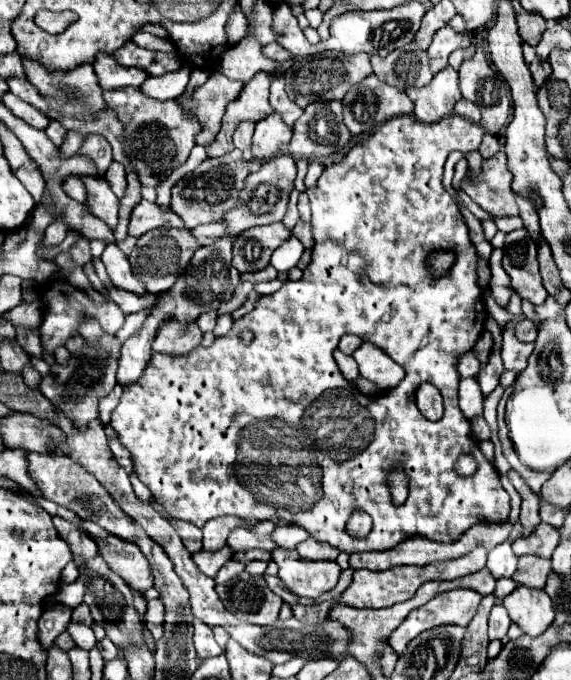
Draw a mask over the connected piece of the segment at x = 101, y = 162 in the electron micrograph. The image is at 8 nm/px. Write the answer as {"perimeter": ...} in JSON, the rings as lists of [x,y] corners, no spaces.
{"perimeter":[[[91,134],[91,136],[87,136],[85,142],[83,142],[83,148],[79,148],[79,154],[81,154],[81,156],[87,156],[87,158],[91,158],[91,160],[95,162],[95,166],[97,166],[97,176],[99,176],[99,178],[105,176],[109,164],[113,162],[111,146],[109,146],[109,142],[105,140],[105,136],[101,136],[101,134]]]}

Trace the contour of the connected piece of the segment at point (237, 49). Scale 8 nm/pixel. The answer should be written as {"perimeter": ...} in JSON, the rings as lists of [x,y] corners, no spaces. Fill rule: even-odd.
{"perimeter":[[[243,38],[237,46],[233,46],[233,52],[227,50],[221,56],[217,72],[231,80],[247,82],[255,72],[275,72],[275,68],[281,68],[281,64],[265,58],[261,54],[261,44],[255,38]]]}

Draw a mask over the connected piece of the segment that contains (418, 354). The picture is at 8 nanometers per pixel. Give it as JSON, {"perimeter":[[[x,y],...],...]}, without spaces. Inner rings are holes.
{"perimeter":[[[451,114],[449,118],[443,118],[435,124],[423,124],[419,120],[415,120],[413,116],[395,116],[395,120],[387,120],[387,124],[379,126],[379,130],[375,134],[371,134],[369,138],[365,138],[363,142],[355,144],[349,154],[339,162],[333,164],[329,168],[325,168],[325,172],[321,174],[319,182],[315,188],[307,190],[311,208],[313,208],[313,216],[311,216],[311,228],[313,228],[313,258],[309,262],[309,266],[303,270],[303,278],[293,282],[287,280],[283,282],[283,286],[267,296],[259,296],[259,300],[255,302],[255,308],[245,314],[241,320],[235,320],[233,328],[217,338],[209,348],[195,348],[191,354],[187,356],[165,356],[165,354],[153,354],[151,362],[147,364],[147,368],[143,370],[143,376],[135,382],[129,384],[127,388],[123,388],[123,396],[117,404],[117,408],[111,414],[111,428],[119,434],[121,444],[131,452],[133,462],[135,462],[135,474],[139,476],[139,480],[151,490],[153,498],[165,508],[165,512],[177,520],[185,520],[191,522],[199,528],[205,526],[207,520],[211,518],[219,518],[225,514],[237,514],[239,518],[257,518],[257,520],[271,520],[271,518],[279,518],[287,524],[297,524],[301,528],[305,528],[309,532],[311,538],[321,540],[321,542],[329,542],[333,546],[337,546],[341,552],[353,554],[353,552],[383,552],[383,550],[391,550],[395,548],[399,542],[411,538],[411,536],[423,536],[429,538],[433,542],[455,542],[459,540],[459,536],[463,532],[467,532],[471,526],[479,524],[479,522],[505,522],[509,518],[509,494],[503,490],[501,482],[499,482],[499,472],[495,470],[495,466],[481,454],[479,446],[473,442],[471,434],[471,422],[463,416],[463,412],[457,406],[457,388],[459,388],[459,372],[457,372],[457,362],[459,356],[469,352],[475,342],[479,340],[479,336],[485,330],[485,320],[487,320],[487,310],[485,310],[485,302],[481,302],[483,292],[477,284],[477,252],[469,240],[469,230],[467,224],[453,200],[453,196],[443,188],[441,184],[441,176],[443,176],[443,164],[449,156],[449,152],[453,150],[461,150],[461,152],[471,152],[477,150],[481,144],[485,130],[479,124],[473,124],[457,114]],[[429,248],[453,248],[453,252],[457,254],[457,262],[451,268],[451,274],[443,280],[433,280],[427,274],[427,266],[425,266],[425,258],[429,254]],[[243,330],[251,330],[255,334],[255,340],[251,344],[243,344],[241,342],[241,332]],[[343,334],[355,334],[363,340],[369,340],[371,344],[375,344],[377,348],[385,348],[385,352],[405,368],[407,376],[405,380],[401,380],[401,384],[397,388],[393,388],[387,396],[373,396],[371,402],[367,396],[363,396],[359,390],[353,388],[353,384],[349,380],[343,378],[343,374],[337,368],[337,362],[333,358],[333,350],[339,344],[339,338]],[[429,382],[433,384],[441,396],[443,396],[443,404],[445,404],[445,414],[439,422],[431,422],[427,420],[419,408],[415,406],[415,392],[419,388],[419,384]],[[333,392],[333,394],[343,394],[343,400],[333,404],[333,402],[321,402],[319,406],[311,406],[313,402],[317,402],[323,394]],[[271,418],[279,418],[283,422],[259,422],[259,420],[271,420]],[[461,454],[471,454],[477,462],[479,462],[479,470],[469,476],[463,478],[459,474],[455,474],[453,464]],[[399,460],[405,466],[405,472],[409,474],[409,498],[403,506],[393,506],[391,504],[391,496],[389,496],[389,488],[385,484],[385,474],[399,464]],[[353,510],[363,510],[373,518],[373,528],[365,538],[355,538],[349,536],[343,528],[345,522],[349,520]]]}

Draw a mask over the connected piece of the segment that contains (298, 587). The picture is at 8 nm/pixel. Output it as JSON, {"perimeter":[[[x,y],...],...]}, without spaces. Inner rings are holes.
{"perimeter":[[[276,548],[273,560],[279,564],[279,578],[285,586],[305,598],[319,598],[323,592],[333,590],[341,574],[337,562],[303,560],[295,550]]]}

